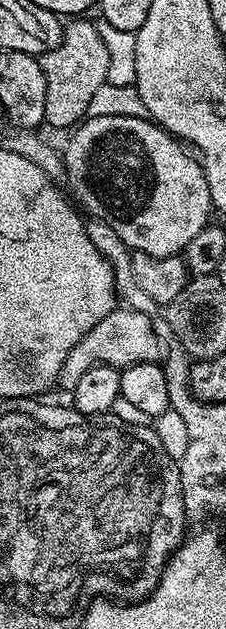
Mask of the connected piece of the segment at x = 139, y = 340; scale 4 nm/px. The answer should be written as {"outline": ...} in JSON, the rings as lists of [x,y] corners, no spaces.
{"outline":[[[116,307],[111,310],[101,323],[94,325],[87,334],[75,344],[73,351],[65,355],[65,363],[59,372],[58,388],[70,391],[75,388],[75,380],[87,370],[88,365],[102,363],[116,367],[126,367],[145,363],[146,361],[158,362],[159,337],[155,334],[155,325],[152,318],[146,313],[135,313],[126,307]]]}

